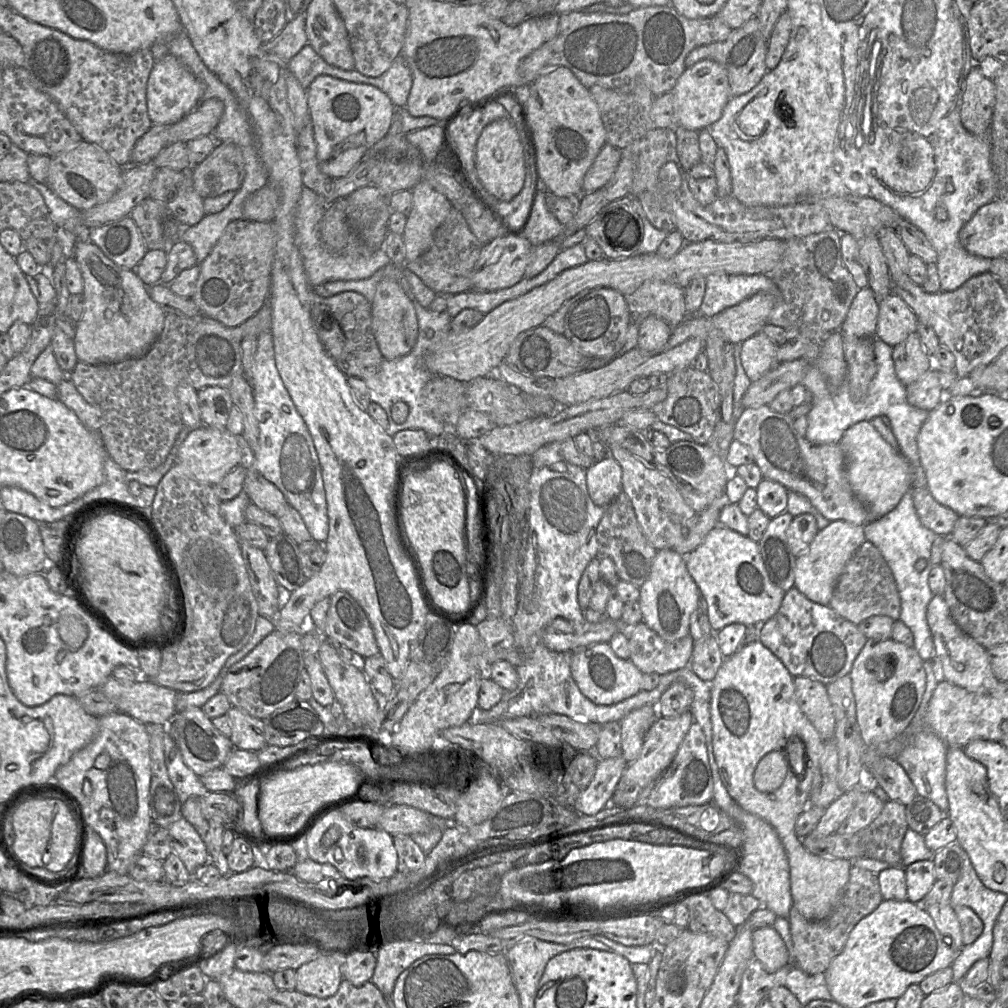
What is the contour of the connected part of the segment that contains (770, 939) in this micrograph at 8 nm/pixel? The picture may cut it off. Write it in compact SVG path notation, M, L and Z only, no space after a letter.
M763 927L753 930L753 956L761 962L768 973L774 973L790 963L787 947L773 927Z

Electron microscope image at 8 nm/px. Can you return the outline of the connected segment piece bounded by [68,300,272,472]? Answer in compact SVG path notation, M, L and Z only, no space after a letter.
M266 303L248 320L235 327L226 327L218 321L208 317L206 315L199 317L182 317L175 314L166 314L164 320L164 327L157 340L152 345L149 352L140 358L131 358L118 363L110 364L97 364L89 365L83 362L77 363L74 370L68 375L76 389L83 396L83 398L92 405L98 411L99 417L99 437L104 445L108 457L110 457L117 465L120 466L126 472L137 472L140 470L155 469L160 466L167 458L171 451L178 435L181 433L184 425L182 422L182 416L179 408L179 402L176 395L176 389L179 385L189 385L196 391L199 391L206 387L220 387L228 389L231 385L232 380L239 375L243 374L242 359L241 359L241 341L245 337L256 337L262 332L271 332L272 324L272 310L271 306Z

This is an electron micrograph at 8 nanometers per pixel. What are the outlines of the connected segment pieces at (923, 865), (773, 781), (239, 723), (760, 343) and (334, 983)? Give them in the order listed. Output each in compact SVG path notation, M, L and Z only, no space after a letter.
M932 859L916 861L905 867L907 900L920 902L935 882Z
M769 752L757 764L753 781L757 790L771 793L783 783L787 773L785 759L780 752Z
M232 706L226 713L230 721L230 740L234 748L258 752L267 746L263 720Z
M763 332L740 344L742 367L751 382L757 381L778 363L776 353L777 344Z
M336 950L331 951L331 956L320 955L296 969L295 990L317 998L332 997L343 980Z

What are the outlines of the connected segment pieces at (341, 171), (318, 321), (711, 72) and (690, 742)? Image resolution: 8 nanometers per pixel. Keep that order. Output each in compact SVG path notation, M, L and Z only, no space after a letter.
M327 74L317 76L307 88L307 101L319 168L330 178L347 175L368 150L387 135L396 109L389 96L376 86Z
M344 291L330 297L312 294L310 317L327 354L347 377L366 379L373 376L384 359L372 331L371 304L355 291Z
M709 59L699 61L686 68L670 92L674 98L677 125L694 131L708 129L718 121L731 98L728 75L725 68Z
M693 721L668 766L658 777L657 785L646 798L646 804L654 808L697 806L713 799L713 779L709 765L705 736L701 726Z

